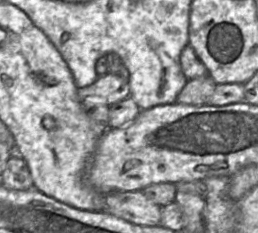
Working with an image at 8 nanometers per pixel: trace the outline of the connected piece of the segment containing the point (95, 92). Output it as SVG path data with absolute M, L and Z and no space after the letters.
M104 74L93 84L78 88L78 97L84 110L84 101L88 96L100 97L107 105L112 105L130 96L129 82L118 74Z

